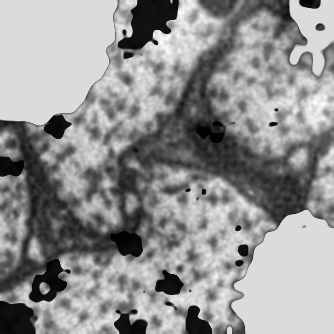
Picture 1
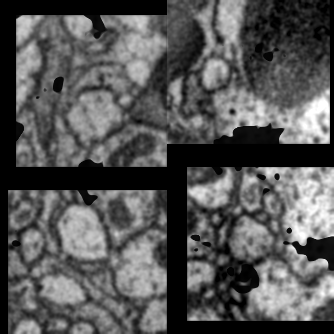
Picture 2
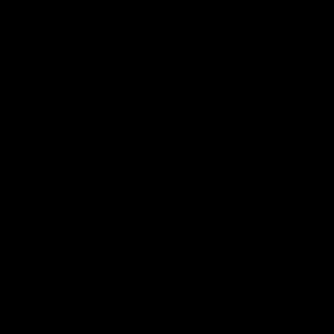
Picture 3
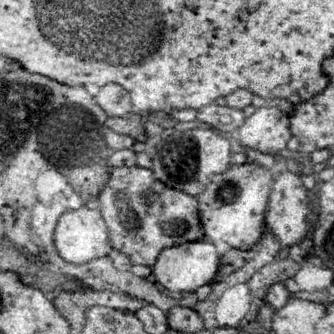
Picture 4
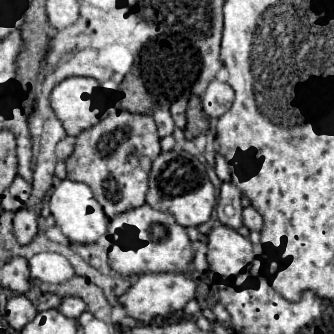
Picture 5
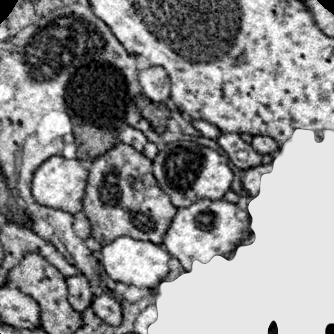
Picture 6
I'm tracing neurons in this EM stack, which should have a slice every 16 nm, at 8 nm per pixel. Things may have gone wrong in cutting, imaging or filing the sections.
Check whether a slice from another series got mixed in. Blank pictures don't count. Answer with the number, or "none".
1

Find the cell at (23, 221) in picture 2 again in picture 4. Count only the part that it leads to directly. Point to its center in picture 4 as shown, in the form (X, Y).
(155, 320)

